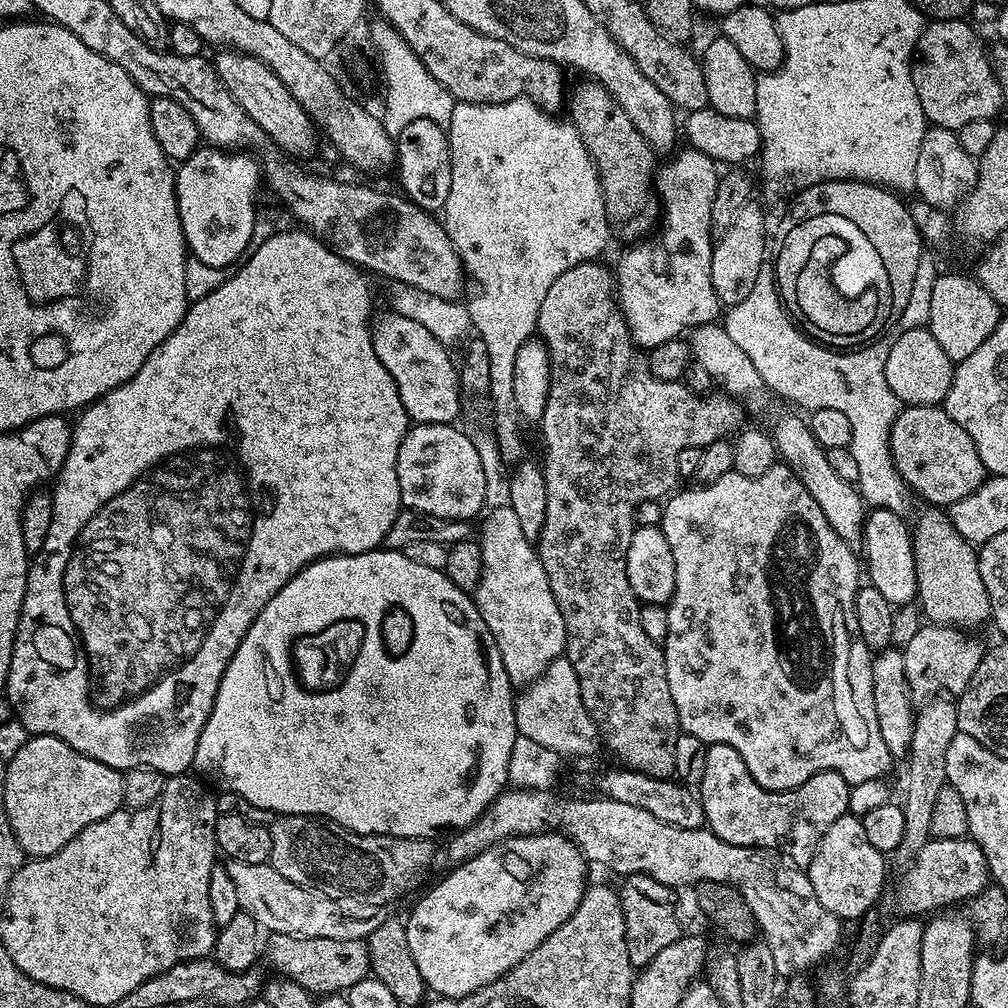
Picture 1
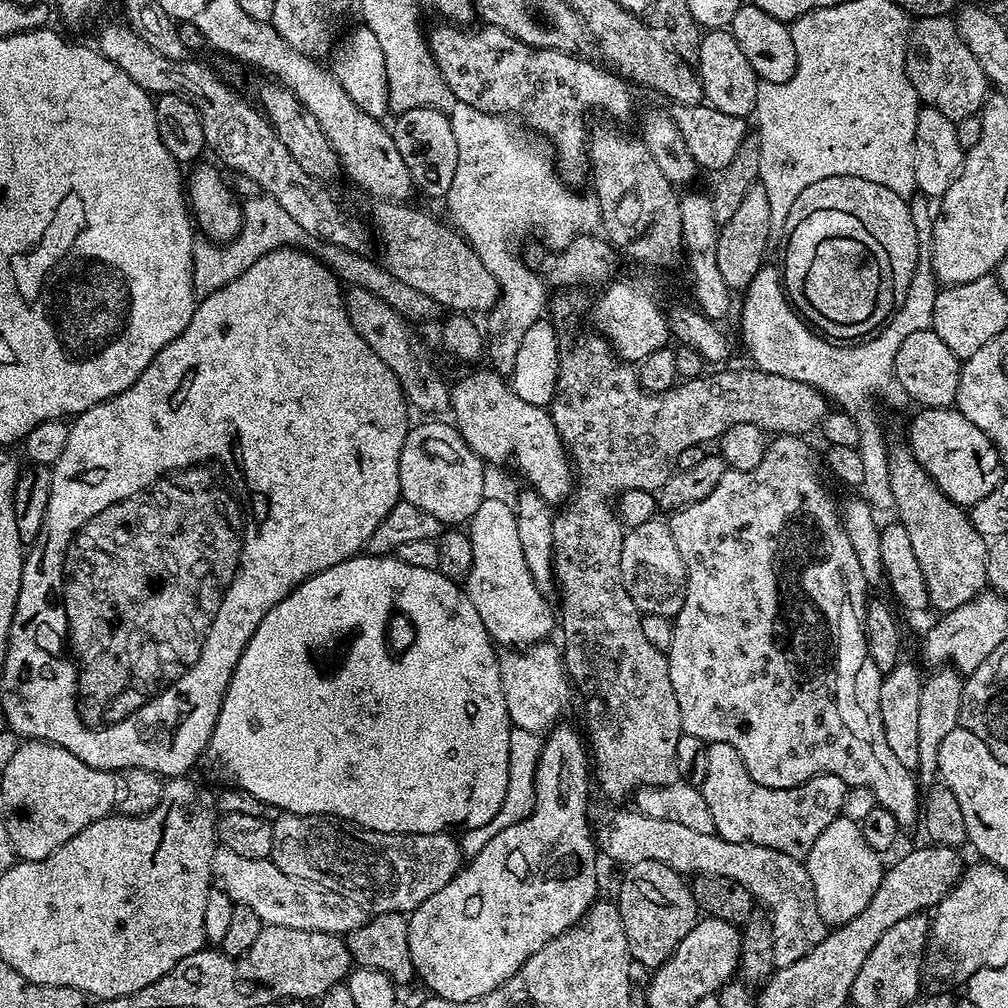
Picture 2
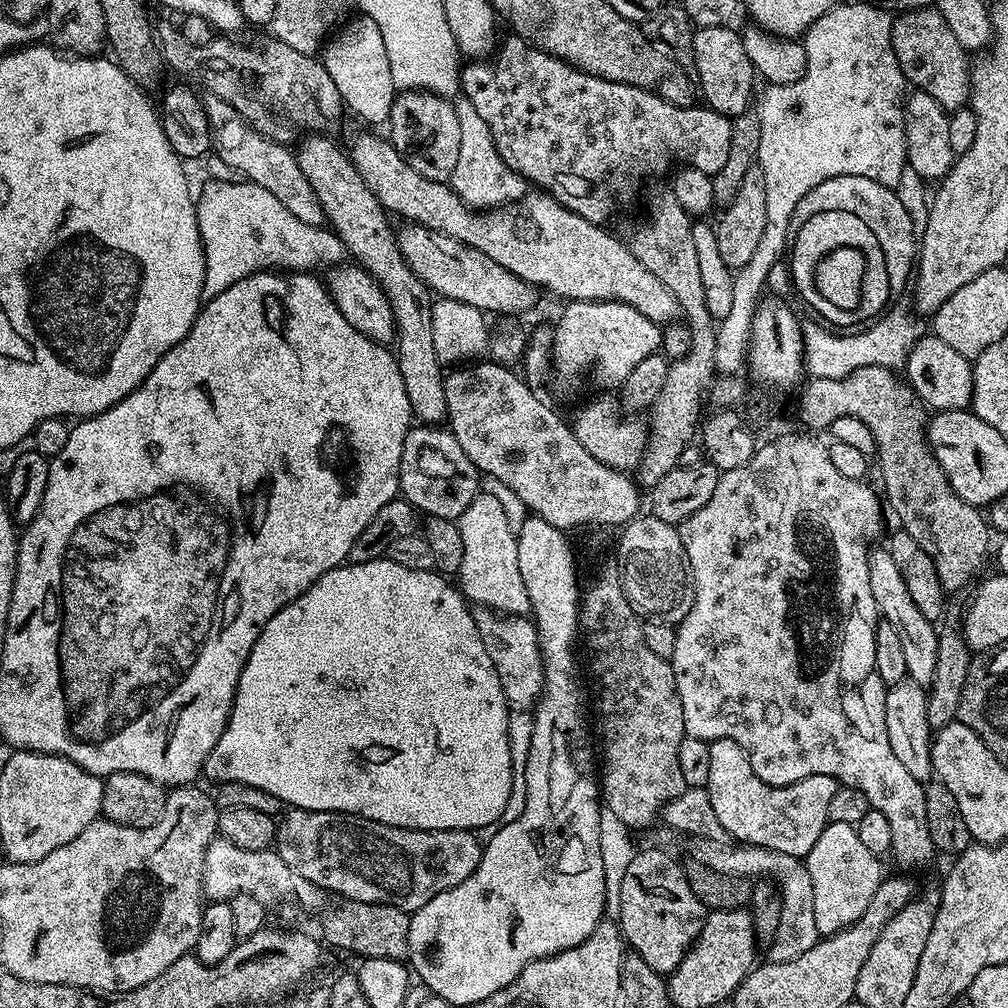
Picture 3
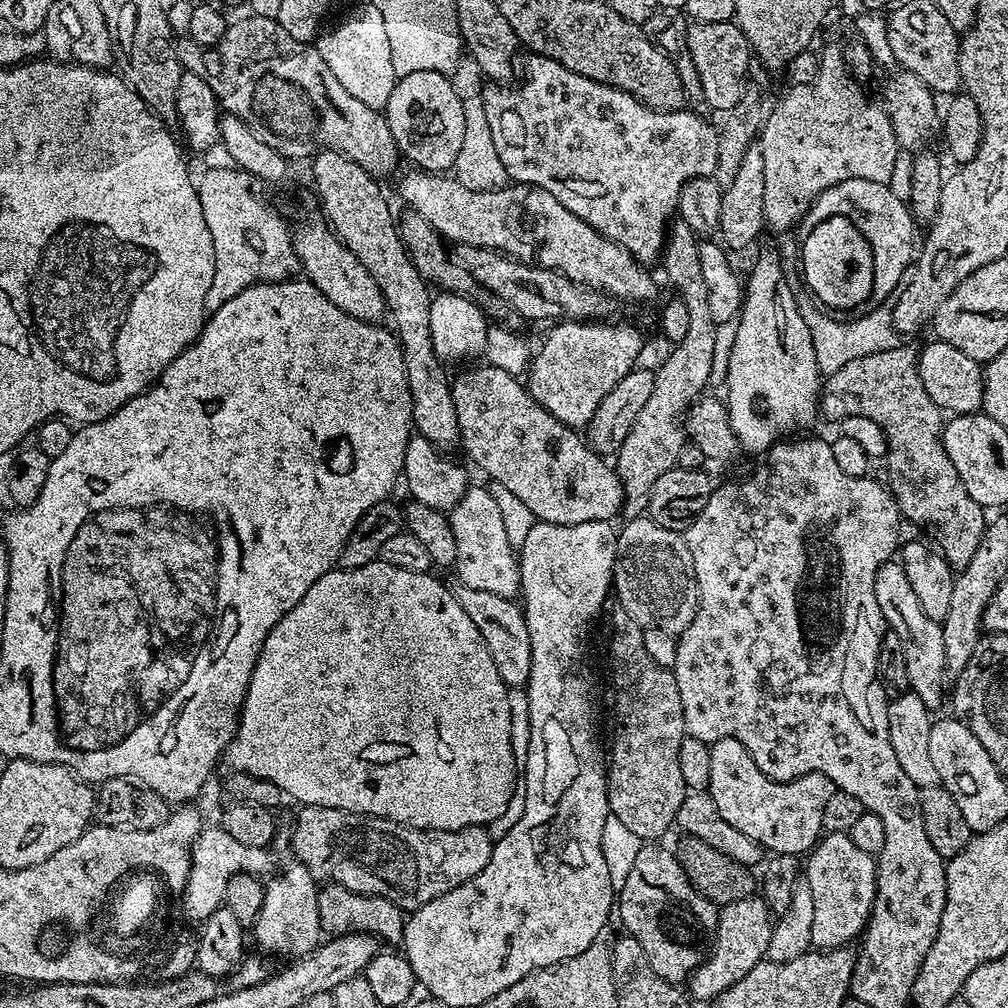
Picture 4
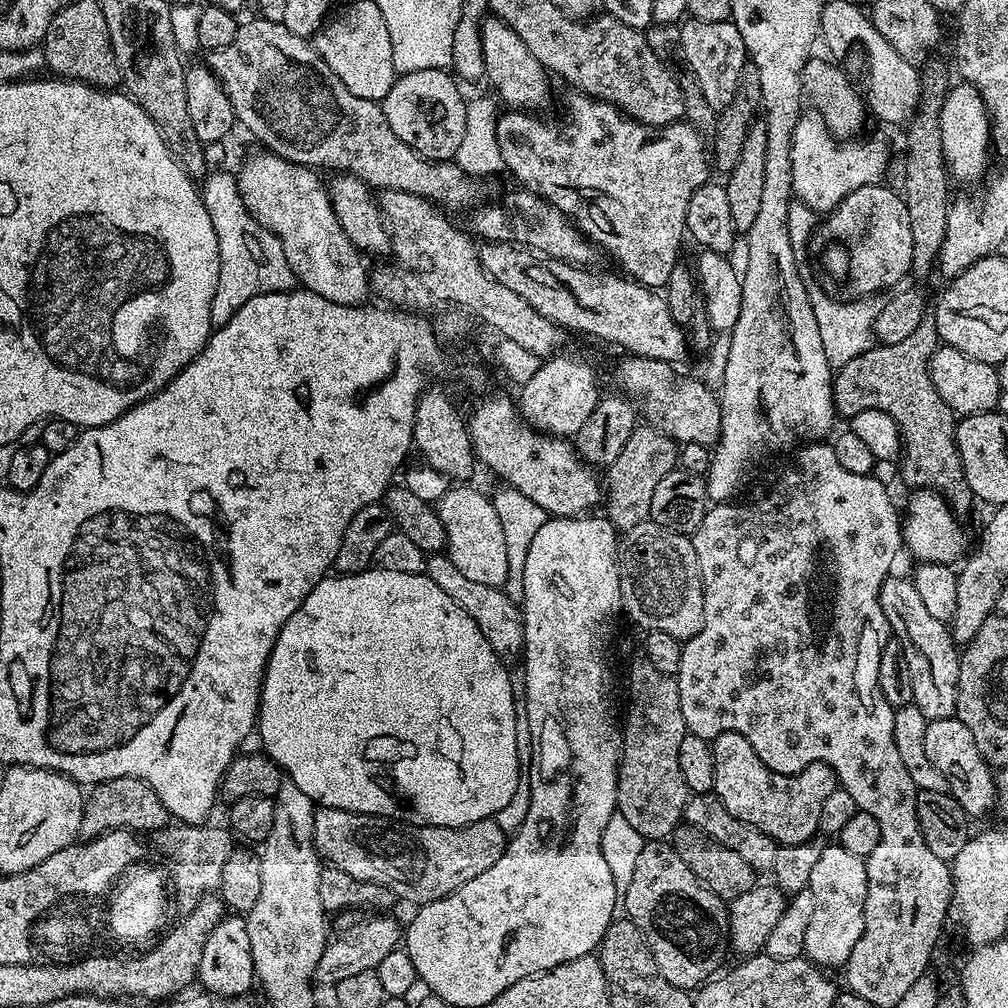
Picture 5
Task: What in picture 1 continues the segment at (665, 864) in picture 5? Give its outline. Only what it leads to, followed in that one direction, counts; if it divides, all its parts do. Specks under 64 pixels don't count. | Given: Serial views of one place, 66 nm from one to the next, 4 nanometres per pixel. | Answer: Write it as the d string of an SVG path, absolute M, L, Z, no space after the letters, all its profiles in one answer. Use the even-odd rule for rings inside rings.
M646 874L623 877L618 891L622 902L622 914L626 918L626 946L630 962L634 966L649 964L654 954L666 950L670 942L680 939L682 929L676 917L676 900L673 889Z

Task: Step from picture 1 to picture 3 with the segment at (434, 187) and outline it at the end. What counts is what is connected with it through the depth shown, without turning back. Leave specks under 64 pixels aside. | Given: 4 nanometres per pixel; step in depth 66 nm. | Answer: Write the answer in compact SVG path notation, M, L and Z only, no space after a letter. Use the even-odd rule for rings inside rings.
M404 90L395 97L392 104L390 127L392 145L400 151L400 155L410 167L416 168L422 178L430 178L441 182L451 181L454 166L458 166L458 146L462 142L462 134L458 130L458 114L455 103L451 99L437 96L423 90Z

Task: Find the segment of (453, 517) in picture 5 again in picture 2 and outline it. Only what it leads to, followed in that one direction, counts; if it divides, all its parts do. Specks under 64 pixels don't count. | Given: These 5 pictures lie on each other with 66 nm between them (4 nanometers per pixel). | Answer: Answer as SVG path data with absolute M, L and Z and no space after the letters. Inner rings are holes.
M489 495L474 510L471 520L467 521L466 531L470 538L470 546L474 548L474 562L470 566L470 574L466 581L466 591L470 602L478 610L478 618L486 626L489 636L500 646L511 646L520 650L529 644L539 644L547 641L548 636L557 627L558 620L554 608L548 605L543 596L541 585L534 582L530 570L526 566L526 554L522 554L522 545L518 538L518 522L515 507L500 500L499 495Z

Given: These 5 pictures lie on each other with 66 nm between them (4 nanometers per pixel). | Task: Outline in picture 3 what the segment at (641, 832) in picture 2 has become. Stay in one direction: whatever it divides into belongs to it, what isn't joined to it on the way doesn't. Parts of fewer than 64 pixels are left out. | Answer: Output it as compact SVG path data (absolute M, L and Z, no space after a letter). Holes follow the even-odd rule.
M725 847L723 850L716 850L712 857L707 857L706 862L719 872L748 870L744 868L768 868L767 875L780 890L782 922L778 922L778 934L772 945L766 950L767 959L771 963L781 964L802 958L802 954L806 954L806 950L810 950L822 938L818 925L814 923L814 886L810 883L810 870L807 863L799 856L782 854L769 848L732 847L736 848Z

